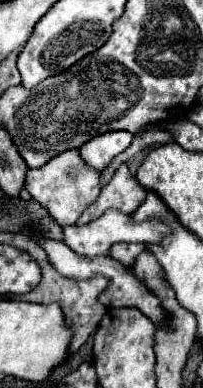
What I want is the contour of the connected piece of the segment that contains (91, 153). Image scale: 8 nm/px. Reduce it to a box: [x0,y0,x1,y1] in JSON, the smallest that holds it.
[78,131,134,171]

